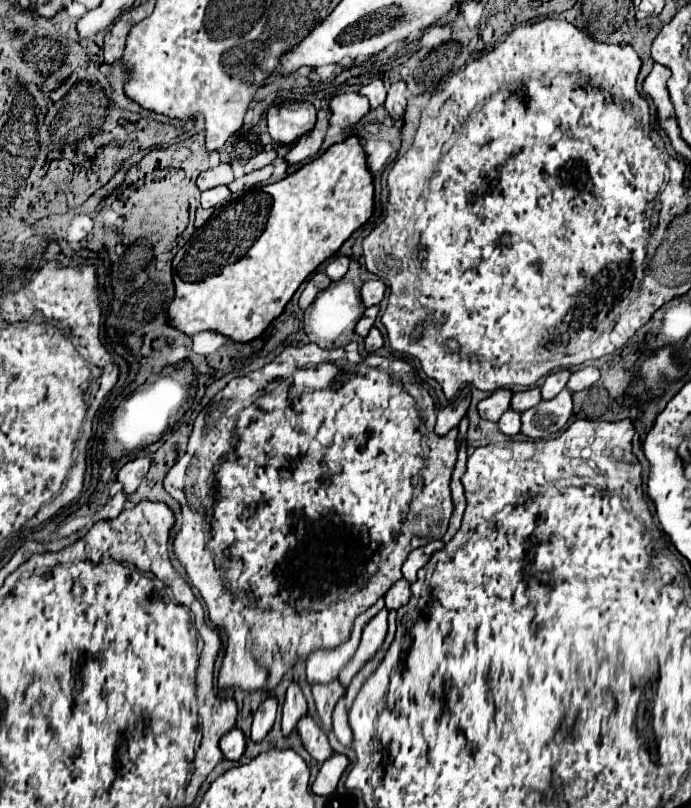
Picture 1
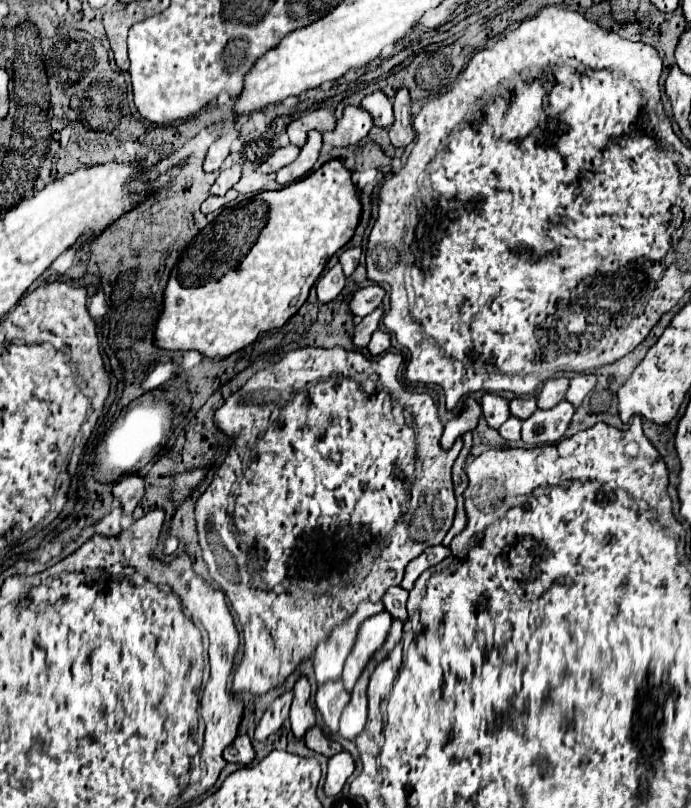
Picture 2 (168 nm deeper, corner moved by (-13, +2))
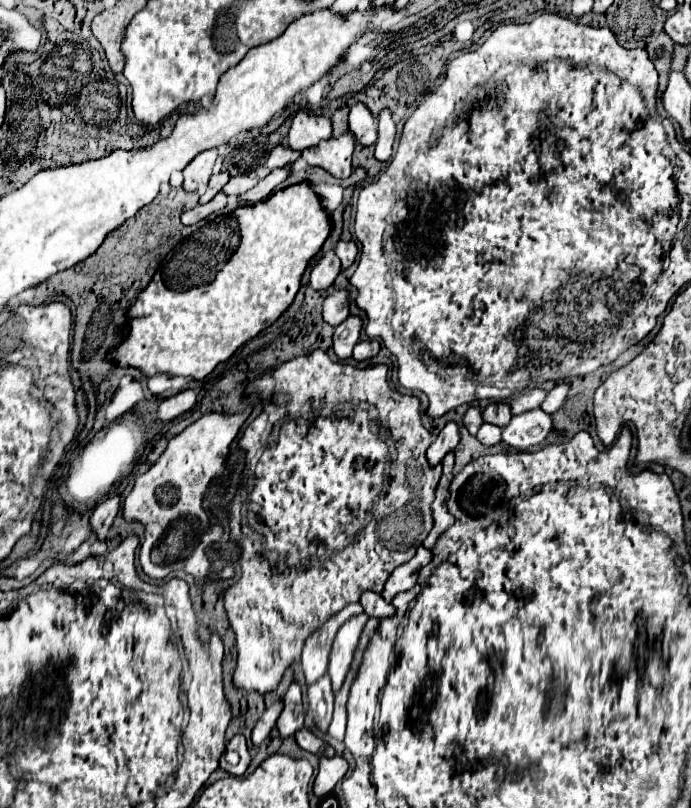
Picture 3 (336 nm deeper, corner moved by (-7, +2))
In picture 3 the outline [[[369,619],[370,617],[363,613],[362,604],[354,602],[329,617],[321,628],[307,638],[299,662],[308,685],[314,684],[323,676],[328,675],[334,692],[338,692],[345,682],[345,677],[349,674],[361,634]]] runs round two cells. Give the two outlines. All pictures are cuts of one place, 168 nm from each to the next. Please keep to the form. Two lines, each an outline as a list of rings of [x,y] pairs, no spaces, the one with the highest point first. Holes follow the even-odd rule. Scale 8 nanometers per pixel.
[[[358,602],[348,604],[337,614],[329,617],[329,620],[322,624],[321,628],[307,638],[299,662],[308,685],[314,684],[323,676],[328,675],[330,652],[337,631],[347,620],[362,613],[362,604]]]
[[[365,613],[358,614],[358,616],[347,620],[343,627],[337,631],[330,652],[328,668],[328,676],[335,693],[341,688],[345,677],[349,674],[361,634],[369,619],[370,617]]]

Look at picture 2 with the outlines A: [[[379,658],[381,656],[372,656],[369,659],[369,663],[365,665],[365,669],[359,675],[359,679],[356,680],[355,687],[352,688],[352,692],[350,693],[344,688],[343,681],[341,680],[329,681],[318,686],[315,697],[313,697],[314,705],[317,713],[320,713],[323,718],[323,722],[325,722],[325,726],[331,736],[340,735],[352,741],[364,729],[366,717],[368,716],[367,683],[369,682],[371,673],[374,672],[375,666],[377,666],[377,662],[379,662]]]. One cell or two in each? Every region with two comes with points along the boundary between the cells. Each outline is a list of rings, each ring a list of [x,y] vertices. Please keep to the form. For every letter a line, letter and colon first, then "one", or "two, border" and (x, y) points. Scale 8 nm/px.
A: two, border (350, 693), (339, 718), (338, 734)

